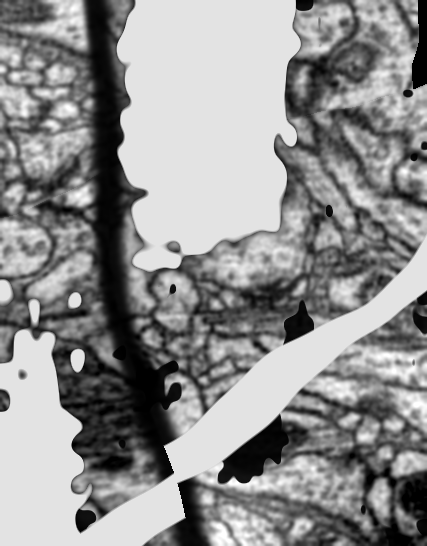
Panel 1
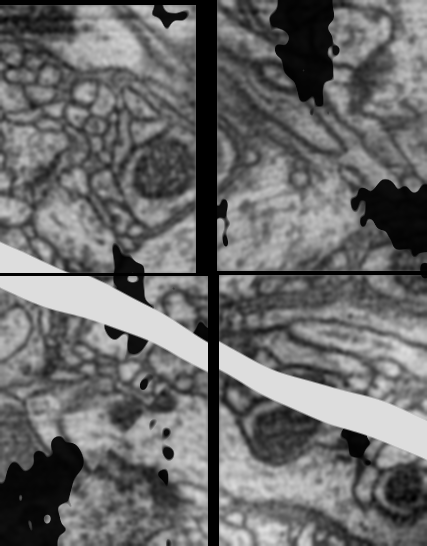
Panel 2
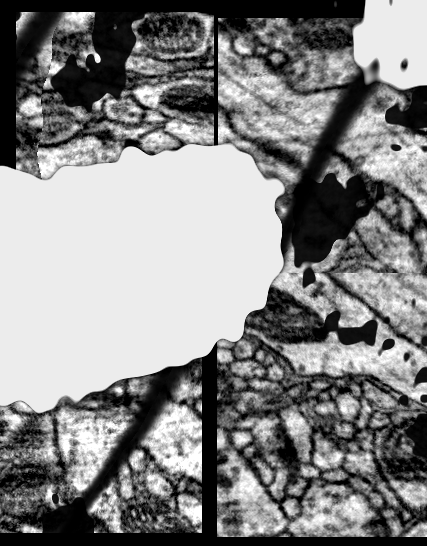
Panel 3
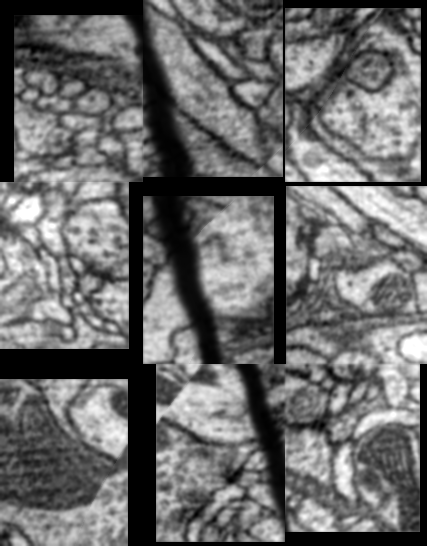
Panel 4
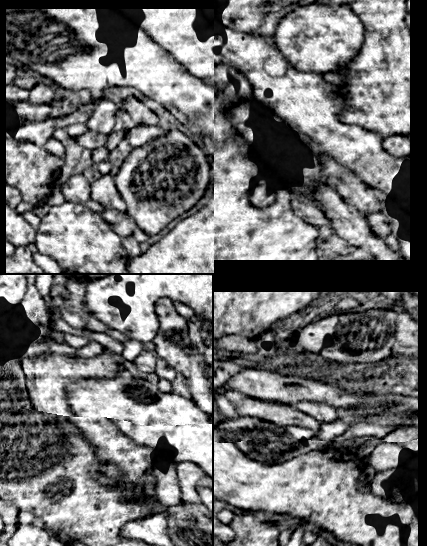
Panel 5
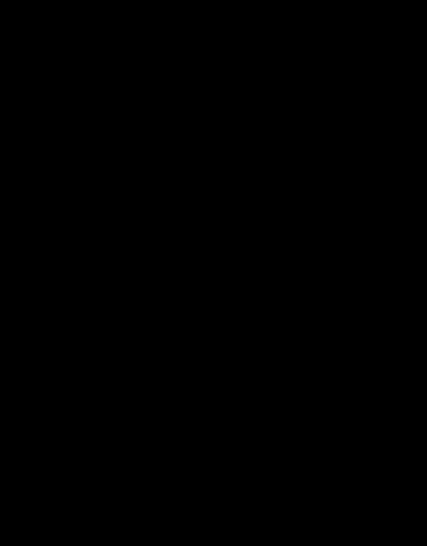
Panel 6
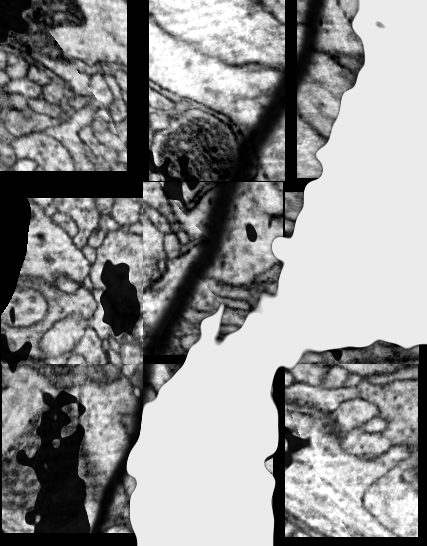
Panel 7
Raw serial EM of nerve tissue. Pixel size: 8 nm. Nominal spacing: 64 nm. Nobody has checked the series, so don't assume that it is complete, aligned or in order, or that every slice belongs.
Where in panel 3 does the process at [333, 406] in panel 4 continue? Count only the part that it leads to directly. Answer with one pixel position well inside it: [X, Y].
[152, 117]

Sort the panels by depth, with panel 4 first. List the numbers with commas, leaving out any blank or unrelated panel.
4, 1, 2, 5, 7, 3

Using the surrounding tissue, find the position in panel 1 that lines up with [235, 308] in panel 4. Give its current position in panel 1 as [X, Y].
[246, 276]

